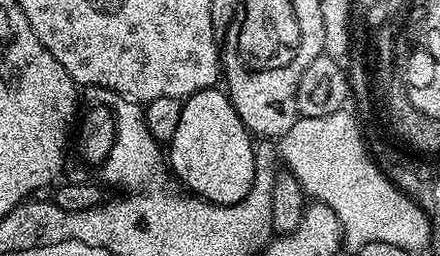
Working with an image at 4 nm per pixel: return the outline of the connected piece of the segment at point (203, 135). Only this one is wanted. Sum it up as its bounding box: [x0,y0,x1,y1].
[166,87,256,207]

